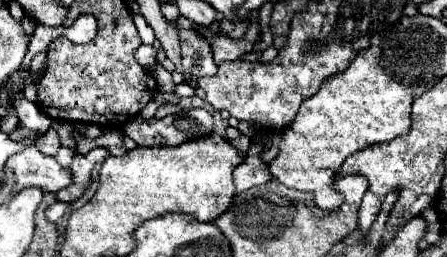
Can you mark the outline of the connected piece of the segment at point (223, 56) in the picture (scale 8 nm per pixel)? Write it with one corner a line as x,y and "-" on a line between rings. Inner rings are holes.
252,18
250,28
246,30
246,34
244,34
240,40
232,40
232,38
228,38
228,36
214,34
214,32
210,32
208,28
202,28
202,26
198,26
198,30
200,30
206,38
212,38
212,54
214,54
216,64
220,64
220,62
228,62
228,60
240,60
244,54
248,54
248,52
252,50
254,42
258,40
260,24
258,24
256,18

